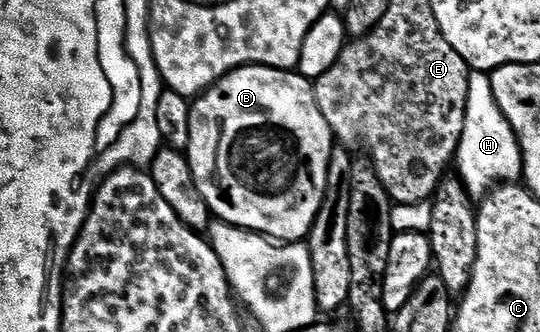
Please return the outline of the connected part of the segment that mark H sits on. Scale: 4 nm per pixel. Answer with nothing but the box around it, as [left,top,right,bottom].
[454,79,524,199]

